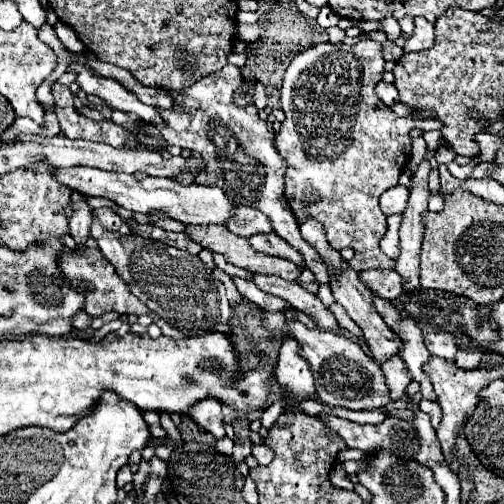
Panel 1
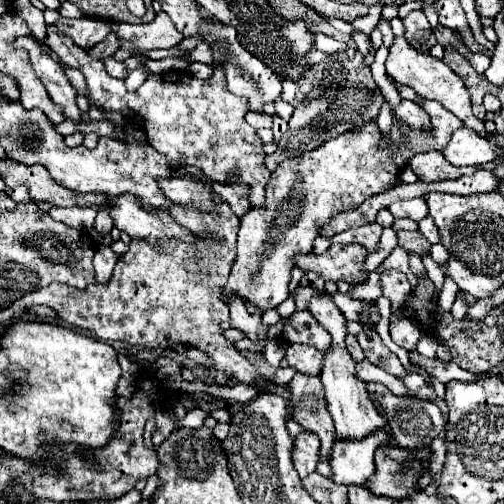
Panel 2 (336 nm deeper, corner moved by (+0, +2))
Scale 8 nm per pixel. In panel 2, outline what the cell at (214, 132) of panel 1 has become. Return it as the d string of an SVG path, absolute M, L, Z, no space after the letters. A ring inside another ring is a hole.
M54 25L46 27L46 45L70 67L84 73L90 97L98 101L104 109L120 111L130 123L144 127L148 143L168 157L168 163L196 165L216 183L248 183L250 201L254 207L264 203L264 187L270 181L270 171L264 165L262 141L256 135L256 129L244 121L248 113L248 101L236 97L226 87L226 77L220 67L214 67L210 79L202 81L188 77L184 73L150 73L142 87L134 93L128 93L124 81L114 79L106 73L100 59L92 59L86 49L78 47L72 37L62 35ZM238 169L240 177L230 179L230 171Z

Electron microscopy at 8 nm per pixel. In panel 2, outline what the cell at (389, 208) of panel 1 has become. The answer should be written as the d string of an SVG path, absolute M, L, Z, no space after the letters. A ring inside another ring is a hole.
M424 197L392 203L388 209L390 209L390 213L394 217L408 217L412 221L420 221L420 219L424 219L428 215L428 205L426 205Z

